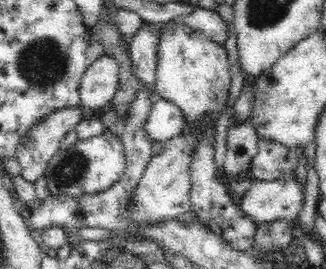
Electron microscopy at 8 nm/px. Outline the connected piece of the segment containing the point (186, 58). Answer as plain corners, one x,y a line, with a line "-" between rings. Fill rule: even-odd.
172,20
160,25
162,37
158,46
154,91
158,98
165,98
179,108
183,116
183,132
193,132
197,136
189,156
191,210
202,226
223,238
231,248
249,253
255,242
256,223
233,204
214,160
216,122
230,108
228,88
232,76
226,47
197,30
181,26
177,21

